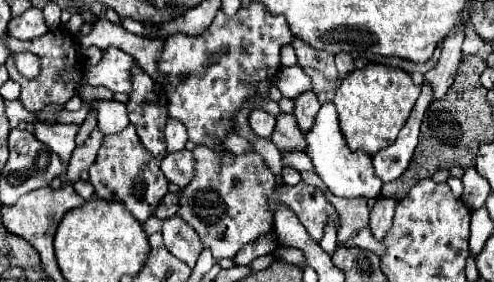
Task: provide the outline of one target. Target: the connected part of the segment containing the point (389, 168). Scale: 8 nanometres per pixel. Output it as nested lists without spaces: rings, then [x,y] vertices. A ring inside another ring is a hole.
[[[422,82],[422,94],[416,100],[416,106],[414,106],[408,122],[400,130],[396,142],[372,156],[374,172],[384,184],[400,178],[400,174],[408,168],[412,154],[414,154],[414,148],[418,144],[418,130],[420,130],[422,116],[424,116],[426,108],[430,106],[432,100],[434,100],[432,86],[428,82]]]

